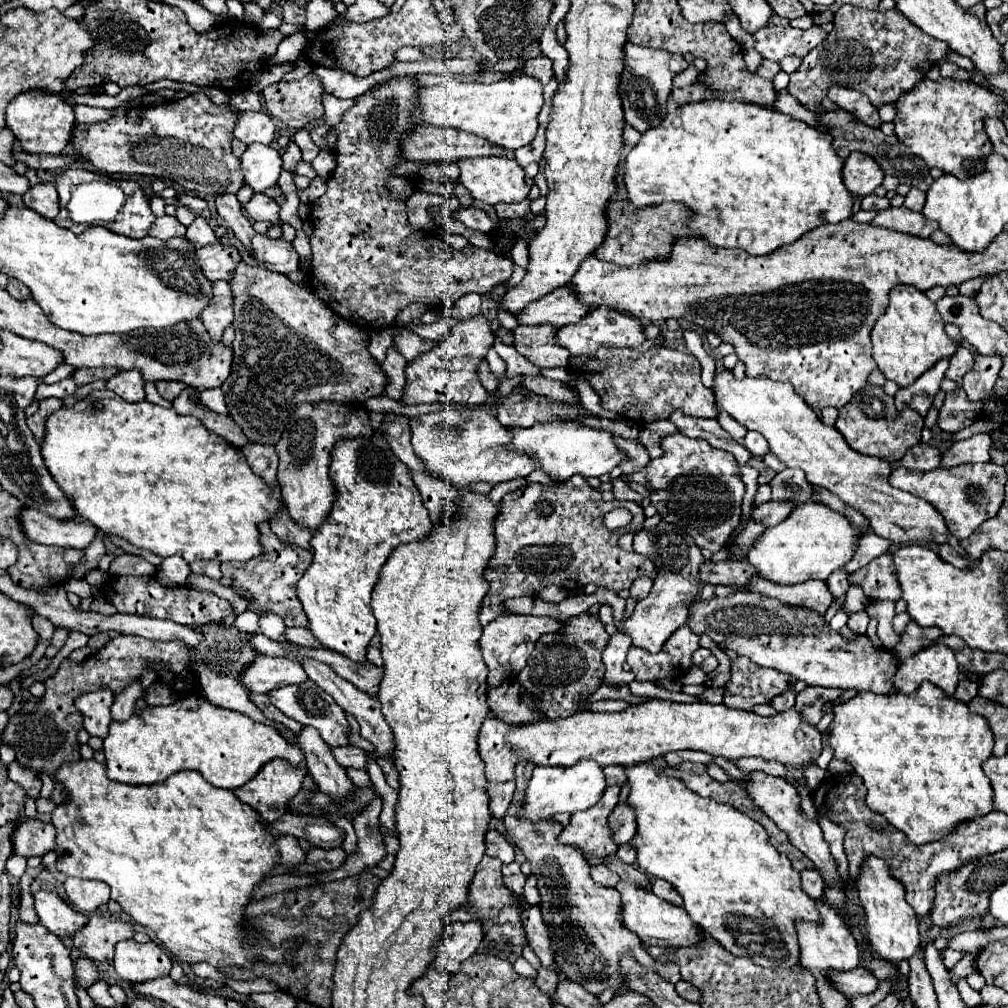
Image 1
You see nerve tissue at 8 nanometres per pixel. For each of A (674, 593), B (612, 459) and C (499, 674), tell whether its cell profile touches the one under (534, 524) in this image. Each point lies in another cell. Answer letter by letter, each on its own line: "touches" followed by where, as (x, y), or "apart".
A: touches (649, 560)
B: touches (572, 476)
C: touches (496, 618)

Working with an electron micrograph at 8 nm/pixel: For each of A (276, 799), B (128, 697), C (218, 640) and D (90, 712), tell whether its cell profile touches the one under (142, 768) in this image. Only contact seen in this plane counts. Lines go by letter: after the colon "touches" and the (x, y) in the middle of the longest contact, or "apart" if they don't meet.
A: touches (265, 764)
B: touches (124, 720)
C: touches (234, 710)
D: touches (108, 730)

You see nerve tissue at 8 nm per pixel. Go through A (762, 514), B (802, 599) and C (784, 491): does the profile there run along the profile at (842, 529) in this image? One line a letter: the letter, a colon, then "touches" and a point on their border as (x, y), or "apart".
A: touches (784, 518)
B: touches (789, 584)
C: touches (805, 501)

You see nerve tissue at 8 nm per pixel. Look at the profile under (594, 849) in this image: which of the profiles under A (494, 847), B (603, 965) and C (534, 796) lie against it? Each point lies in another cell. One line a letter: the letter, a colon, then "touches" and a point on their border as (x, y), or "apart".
A: apart
B: touches (570, 844)
C: touches (593, 805)

